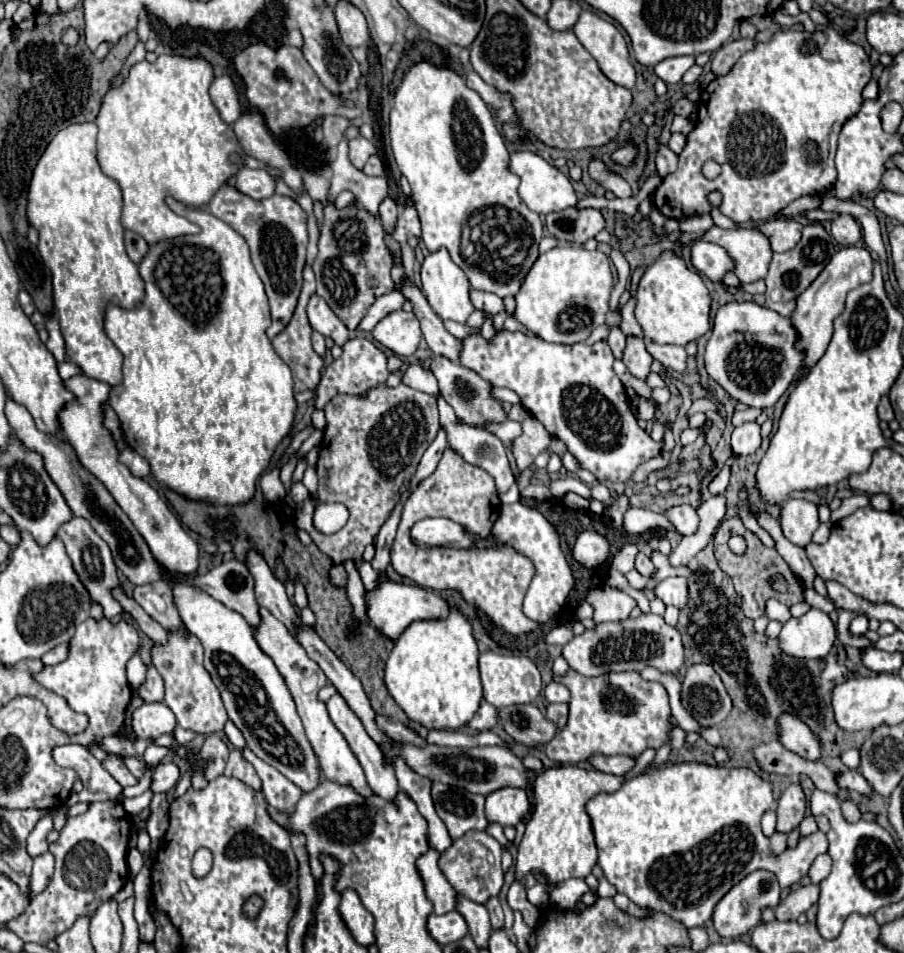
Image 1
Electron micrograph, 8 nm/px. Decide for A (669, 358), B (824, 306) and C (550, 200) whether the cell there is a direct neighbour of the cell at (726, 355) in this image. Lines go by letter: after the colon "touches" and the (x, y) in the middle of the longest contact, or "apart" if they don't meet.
A: apart
B: touches (797, 341)
C: apart

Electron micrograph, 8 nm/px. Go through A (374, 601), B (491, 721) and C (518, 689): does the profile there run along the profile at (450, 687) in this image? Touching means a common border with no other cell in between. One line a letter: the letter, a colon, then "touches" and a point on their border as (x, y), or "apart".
A: touches (424, 619)
B: touches (475, 713)
C: touches (479, 676)

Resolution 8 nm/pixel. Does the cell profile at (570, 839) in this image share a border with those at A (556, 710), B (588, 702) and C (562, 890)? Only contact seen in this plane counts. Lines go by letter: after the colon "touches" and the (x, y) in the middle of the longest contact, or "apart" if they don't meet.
A: apart
B: touches (571, 764)
C: touches (566, 880)

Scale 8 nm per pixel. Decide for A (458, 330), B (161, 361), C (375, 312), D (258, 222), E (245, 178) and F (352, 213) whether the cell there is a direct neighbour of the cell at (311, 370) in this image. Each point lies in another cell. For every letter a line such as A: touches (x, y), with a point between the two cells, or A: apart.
A: apart
B: touches (284, 363)
C: apart
D: touches (296, 304)
E: apart
F: touches (315, 278)

